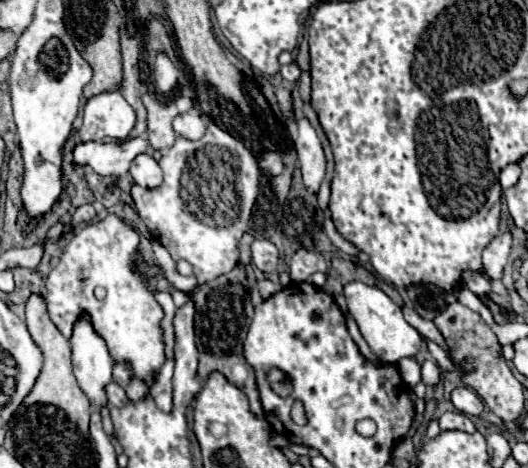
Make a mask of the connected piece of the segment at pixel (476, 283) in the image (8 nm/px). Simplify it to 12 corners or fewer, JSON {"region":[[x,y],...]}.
{"region":[[463,273],[463,287],[477,297],[491,293],[487,275]]}

